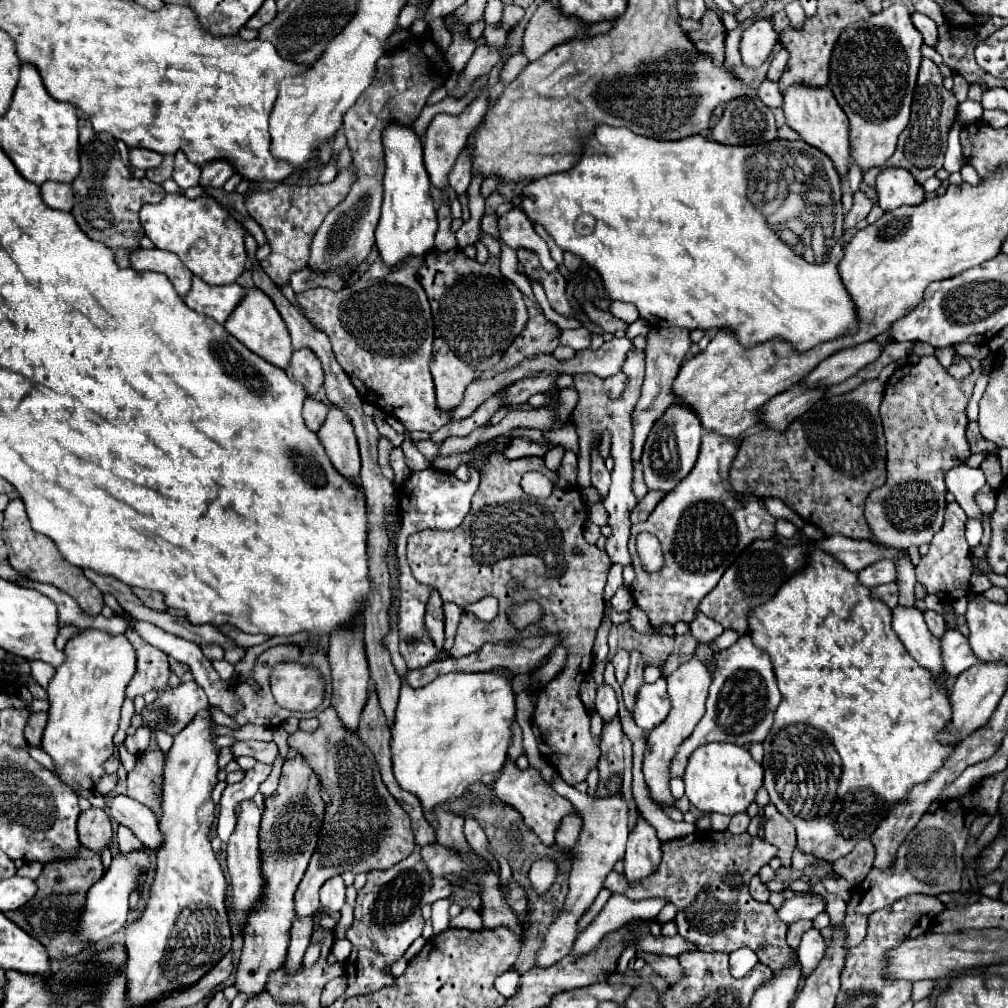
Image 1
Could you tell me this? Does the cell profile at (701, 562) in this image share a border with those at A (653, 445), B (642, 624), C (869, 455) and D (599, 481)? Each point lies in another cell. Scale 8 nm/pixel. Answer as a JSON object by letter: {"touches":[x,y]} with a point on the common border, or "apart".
{"A":{"touches":[691,468]},"B":{"touches":[646,616]},"C":{"touches":[731,488]},"D":"apart"}

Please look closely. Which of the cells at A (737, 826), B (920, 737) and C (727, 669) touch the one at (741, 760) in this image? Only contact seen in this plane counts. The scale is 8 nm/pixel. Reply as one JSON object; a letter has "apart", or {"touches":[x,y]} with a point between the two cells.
{"A":{"touches":[738,813]},"B":{"touches":[763,774]},"C":{"touches":[705,744]}}

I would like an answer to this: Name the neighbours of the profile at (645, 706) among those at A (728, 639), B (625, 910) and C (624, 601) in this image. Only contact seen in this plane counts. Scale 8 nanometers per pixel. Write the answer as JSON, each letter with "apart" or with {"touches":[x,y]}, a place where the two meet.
{"A":"apart","B":"apart","C":"apart"}

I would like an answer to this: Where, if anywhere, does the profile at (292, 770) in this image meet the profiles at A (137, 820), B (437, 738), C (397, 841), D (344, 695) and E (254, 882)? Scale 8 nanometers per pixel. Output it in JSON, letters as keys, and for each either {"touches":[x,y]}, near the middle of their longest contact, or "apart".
{"A":"apart","B":"apart","C":{"touches":[309,861]},"D":"apart","E":{"touches":[261,872]}}

